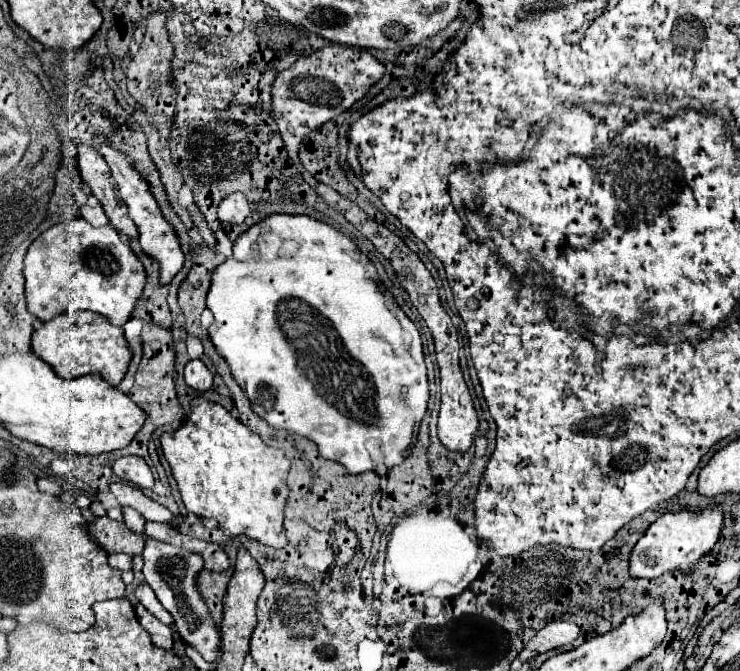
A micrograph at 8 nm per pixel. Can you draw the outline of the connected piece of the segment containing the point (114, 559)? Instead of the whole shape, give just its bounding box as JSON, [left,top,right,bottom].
[108,554,132,572]

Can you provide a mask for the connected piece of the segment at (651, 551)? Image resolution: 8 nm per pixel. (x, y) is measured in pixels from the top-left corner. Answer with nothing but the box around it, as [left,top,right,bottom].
[630,506,722,578]

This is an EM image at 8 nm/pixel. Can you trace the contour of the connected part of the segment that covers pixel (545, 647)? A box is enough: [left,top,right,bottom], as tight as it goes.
[528,620,580,654]

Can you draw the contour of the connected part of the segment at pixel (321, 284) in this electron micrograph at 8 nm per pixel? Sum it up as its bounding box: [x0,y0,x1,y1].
[208,214,428,474]

